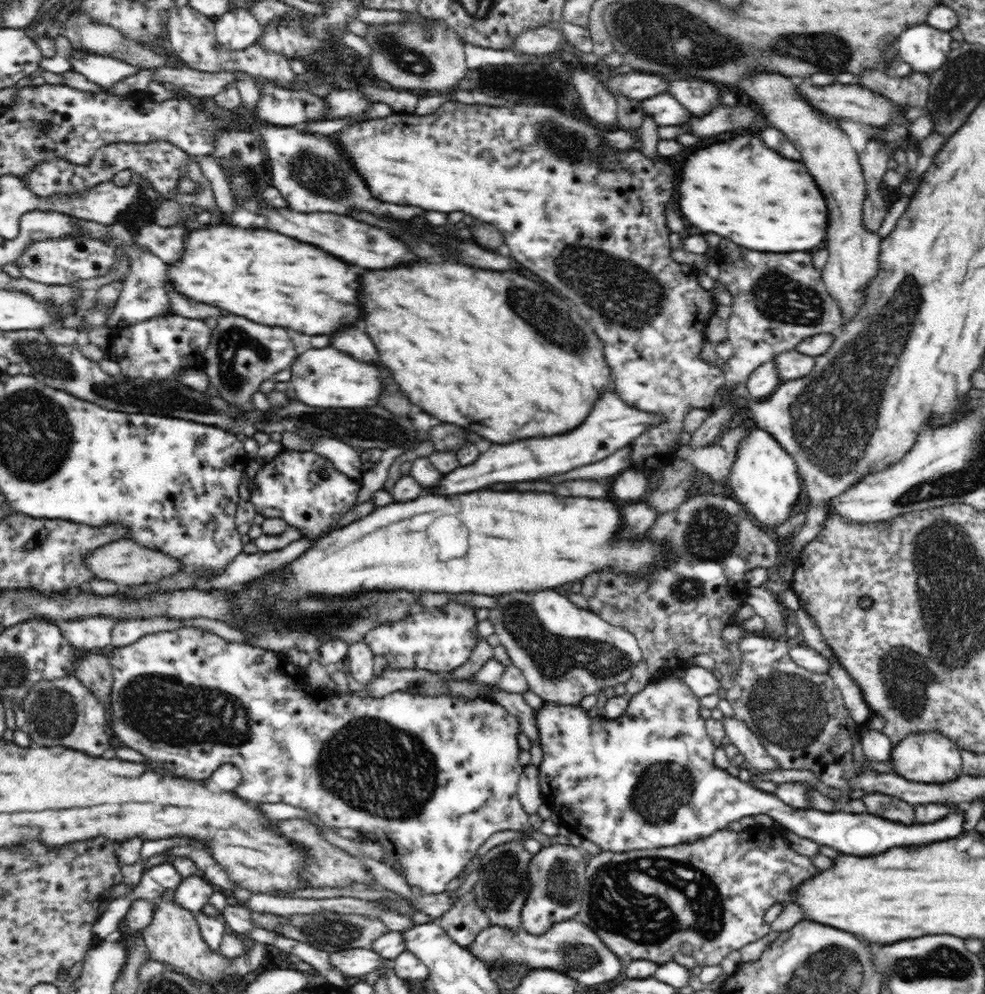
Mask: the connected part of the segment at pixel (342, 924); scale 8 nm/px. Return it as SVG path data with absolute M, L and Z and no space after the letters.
M322 911L319 914L294 914L289 917L276 916L276 914L253 913L254 927L262 928L281 935L310 944L318 950L340 952L340 950L352 950L352 948L372 948L372 942L386 935L389 929L377 919L356 914L338 914L331 911Z

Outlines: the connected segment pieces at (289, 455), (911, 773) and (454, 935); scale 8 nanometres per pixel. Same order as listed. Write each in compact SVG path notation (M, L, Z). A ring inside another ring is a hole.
M282 448L280 453L271 461L262 464L262 468L255 474L254 488L251 492L251 501L256 509L256 513L268 518L280 518L290 526L290 529L297 528L301 538L317 540L332 526L337 524L342 514L358 506L356 498L363 486L363 481L352 480L346 474L341 473L327 458L316 455L313 451L301 452L290 451ZM320 470L325 470L329 476L324 480L320 477Z
M914 732L898 742L890 750L890 761L894 763L894 772L912 782L924 784L944 784L960 778L963 774L963 760L961 749L949 738L939 732Z
M472 890L458 898L454 906L438 918L437 923L446 931L448 937L465 949L490 926L486 912L476 904Z

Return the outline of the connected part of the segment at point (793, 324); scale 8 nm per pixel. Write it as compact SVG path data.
M722 240L720 242L718 248L720 249L720 253L722 255L722 262L720 270L719 270L719 279L720 282L724 285L724 288L731 294L732 303L731 313L732 316L727 320L727 329L728 329L728 340L732 343L733 355L728 362L723 362L715 352L714 345L709 342L709 340L704 340L704 346L702 346L702 350L700 350L700 354L698 357L708 363L716 363L716 365L720 365L722 369L724 369L724 375L726 377L726 385L728 388L734 392L734 388L742 388L742 386L747 386L748 377L750 377L758 366L762 366L762 364L767 363L768 361L774 358L774 354L780 354L780 352L788 352L788 350L795 350L796 346L802 342L802 340L807 339L811 336L816 336L816 334L822 333L835 333L838 332L843 324L843 316L841 307L837 303L835 298L832 298L828 294L826 290L823 278L821 277L821 271L818 270L812 262L812 254L808 254L808 252L790 252L790 254L776 254L776 252L752 252L752 250L746 250L746 248L740 248L738 244L734 244L734 242L730 242L730 240Z

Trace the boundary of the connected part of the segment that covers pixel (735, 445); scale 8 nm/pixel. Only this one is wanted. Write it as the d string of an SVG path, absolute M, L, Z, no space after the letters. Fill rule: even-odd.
M734 428L720 436L720 442L711 447L693 448L689 446L681 451L684 460L691 460L692 464L699 467L699 471L710 476L714 482L728 488L730 468L736 460L740 444L747 438L746 428Z

